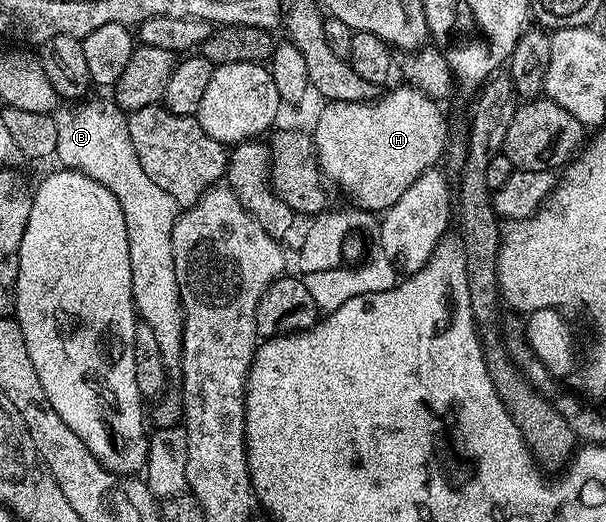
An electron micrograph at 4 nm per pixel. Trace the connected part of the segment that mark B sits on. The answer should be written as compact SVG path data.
M112 100L82 103L86 102L62 106L53 113L56 122L54 156L63 169L84 174L116 194L128 230L134 311L141 323L152 326L167 369L177 369L182 358L182 303L172 258L172 230L180 215L179 206L172 194L160 190L160 186L144 174L144 166L140 166L140 158L136 158L136 146L132 146L128 134L127 113Z

